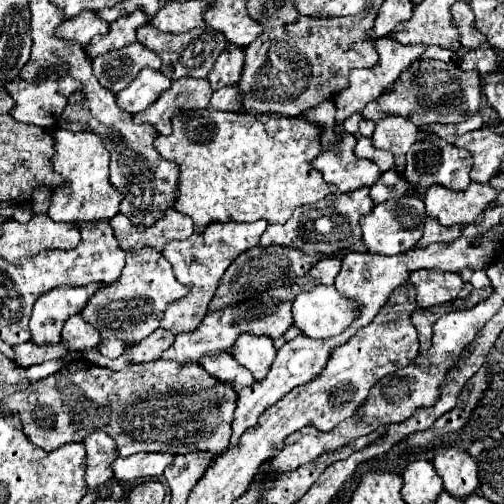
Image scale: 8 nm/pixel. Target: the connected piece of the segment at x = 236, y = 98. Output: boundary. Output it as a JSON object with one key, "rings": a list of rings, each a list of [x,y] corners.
{"rings":[[[229,84],[229,86],[215,90],[211,96],[211,106],[217,110],[247,114],[247,110],[243,108],[243,96],[241,96],[237,84]]]}

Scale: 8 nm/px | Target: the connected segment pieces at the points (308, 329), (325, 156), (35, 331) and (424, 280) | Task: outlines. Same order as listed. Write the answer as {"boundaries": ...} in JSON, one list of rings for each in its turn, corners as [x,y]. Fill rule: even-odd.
{"boundaries":[[[[315,286],[309,292],[297,294],[297,298],[293,300],[291,306],[291,314],[293,314],[293,326],[297,326],[303,336],[315,338],[315,340],[325,340],[331,336],[341,334],[357,316],[357,304],[349,302],[349,298],[337,294],[335,286]]],[[[333,100],[329,102],[321,102],[319,106],[303,112],[301,116],[297,116],[299,120],[305,120],[305,122],[313,122],[319,126],[321,130],[321,146],[323,146],[323,152],[311,162],[313,168],[317,168],[319,172],[323,172],[323,178],[325,182],[337,186],[337,194],[343,194],[343,192],[351,192],[351,190],[357,190],[361,186],[371,186],[373,182],[377,182],[377,178],[381,176],[381,172],[377,170],[377,166],[369,160],[361,160],[355,156],[355,144],[357,144],[357,138],[353,134],[347,134],[347,132],[337,132],[337,120],[335,120],[335,104]]],[[[101,284],[83,288],[61,286],[49,290],[47,294],[41,294],[33,306],[33,314],[29,320],[31,342],[39,346],[61,342],[61,328],[65,320],[81,312],[97,288],[101,288]]],[[[415,270],[407,280],[417,292],[417,306],[429,308],[439,306],[457,298],[467,298],[473,286],[463,282],[455,272],[439,272],[439,270]]]]}

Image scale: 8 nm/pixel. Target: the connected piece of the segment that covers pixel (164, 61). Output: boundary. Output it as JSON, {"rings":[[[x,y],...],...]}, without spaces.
{"rings":[[[145,24],[137,30],[137,42],[141,42],[145,48],[149,48],[151,52],[155,52],[161,58],[161,72],[171,80],[179,80],[183,76],[207,78],[215,60],[227,46],[225,36],[209,26],[189,30],[189,34],[161,34],[161,32],[153,30],[149,24]]]}

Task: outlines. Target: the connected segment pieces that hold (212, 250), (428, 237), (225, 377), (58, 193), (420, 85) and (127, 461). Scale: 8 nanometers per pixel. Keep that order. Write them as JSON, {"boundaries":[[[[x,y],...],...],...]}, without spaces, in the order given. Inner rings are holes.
{"boundaries":[[[[257,220],[251,224],[245,222],[211,222],[205,232],[195,232],[191,238],[187,240],[171,240],[163,246],[163,256],[171,262],[173,270],[175,270],[175,278],[185,284],[191,286],[191,292],[175,302],[169,302],[163,320],[161,320],[161,328],[173,332],[173,334],[181,334],[181,332],[191,332],[199,326],[199,322],[203,320],[203,316],[207,314],[207,304],[211,302],[211,298],[215,296],[219,278],[223,276],[223,272],[227,270],[227,266],[245,250],[257,246],[259,236],[265,232],[267,222],[265,220]]],[[[431,216],[425,220],[425,228],[423,228],[423,236],[421,240],[417,242],[417,248],[425,248],[433,242],[443,242],[443,244],[451,244],[459,234],[461,234],[463,228],[459,226],[441,226],[439,222],[435,222]]],[[[219,354],[219,356],[213,356],[213,358],[205,358],[205,364],[203,368],[217,380],[225,382],[225,384],[231,384],[233,388],[245,388],[245,386],[251,386],[253,384],[253,376],[249,374],[249,370],[245,370],[241,364],[237,364],[233,360],[231,354]]],[[[55,132],[55,158],[53,170],[63,176],[63,186],[57,186],[51,196],[49,216],[55,222],[83,222],[83,220],[109,220],[119,212],[123,194],[109,182],[109,154],[97,134],[91,132]]],[[[415,60],[399,74],[399,78],[395,80],[395,88],[369,102],[369,106],[365,106],[361,114],[375,122],[381,120],[385,114],[401,114],[415,126],[425,126],[433,122],[457,124],[481,108],[479,84],[481,82],[477,70],[467,72],[461,70],[457,64],[447,64],[439,60]]],[[[141,452],[141,454],[133,454],[127,458],[115,458],[113,460],[113,474],[119,480],[131,482],[135,478],[153,478],[153,476],[161,476],[163,470],[173,462],[171,454],[159,454],[159,452]]]]}

